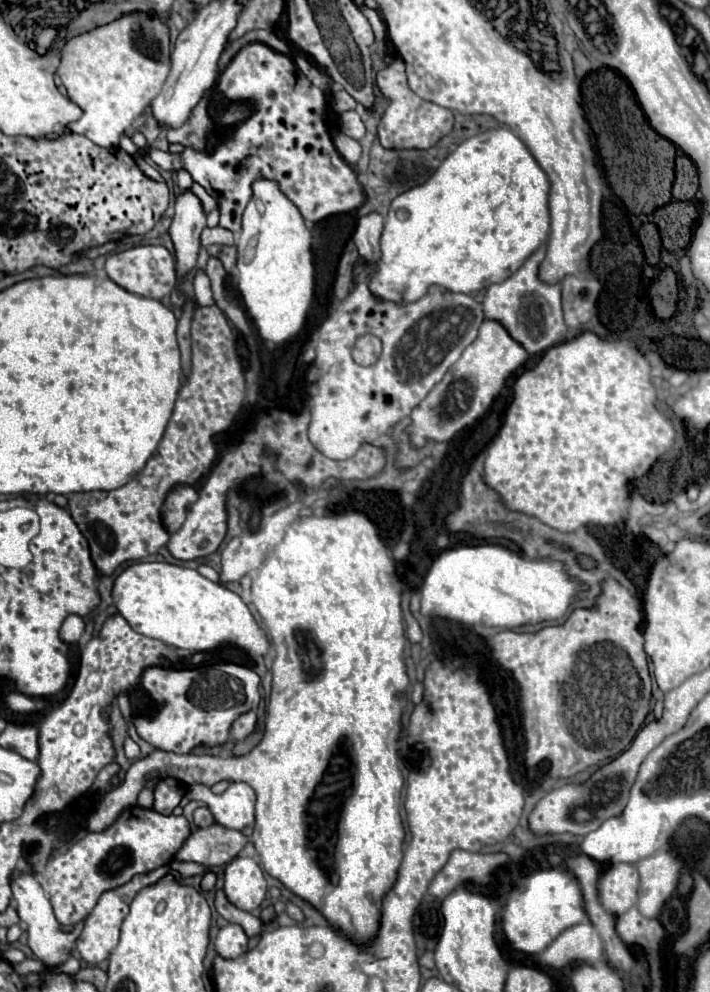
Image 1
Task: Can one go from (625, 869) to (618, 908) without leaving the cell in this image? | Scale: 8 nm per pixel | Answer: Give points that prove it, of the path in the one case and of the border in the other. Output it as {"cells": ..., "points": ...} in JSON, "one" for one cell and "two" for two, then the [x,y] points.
{"cells":"one","points":[[624,905]]}

